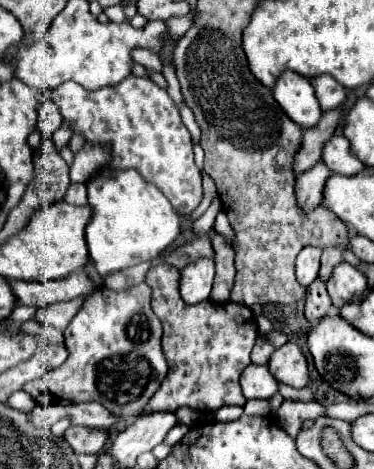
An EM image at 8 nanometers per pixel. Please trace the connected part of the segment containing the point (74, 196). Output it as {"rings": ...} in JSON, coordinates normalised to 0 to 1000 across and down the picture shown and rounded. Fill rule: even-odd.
{"rings":[[[187,392],[182,401],[182,418],[176,418],[176,431],[198,435],[198,439],[225,439],[235,435],[235,418],[230,418],[230,392]]]}

